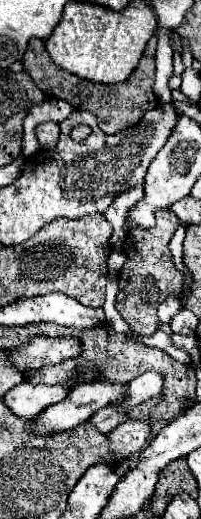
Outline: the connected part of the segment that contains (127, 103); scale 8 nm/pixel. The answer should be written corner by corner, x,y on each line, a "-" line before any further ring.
154,34
150,38
150,44
146,46
138,66
134,68
134,72
130,74
130,78
126,82
120,84
96,84
90,80
82,80
62,68
58,68
52,58
48,56
48,52
44,50
44,42
42,40
30,40
26,54
22,58
24,64
24,72
30,74
30,78
34,78
34,84
48,96
48,98
56,98
56,100
66,100
68,104
72,104
74,108
80,110
88,110
94,112
98,118
98,126
104,134
116,134
122,130
128,130
132,126
136,126
142,120
142,114
146,114
146,110
152,110
154,106
158,106
158,98
152,90
154,84
154,52
156,52
156,40
158,36

